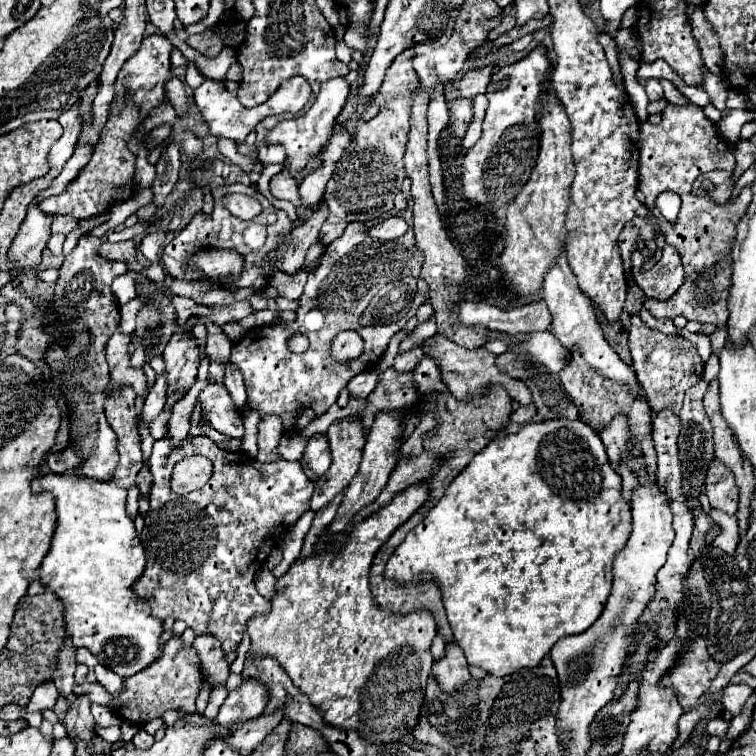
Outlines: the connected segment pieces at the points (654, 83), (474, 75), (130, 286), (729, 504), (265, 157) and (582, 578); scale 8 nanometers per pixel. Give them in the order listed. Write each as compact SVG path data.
M648 78L646 84L644 84L644 88L646 88L646 94L648 94L650 100L664 98L664 94L662 94L662 86L660 86L660 80L658 80L658 78Z
M484 66L484 68L474 68L474 70L464 72L462 78L454 80L454 92L460 98L468 98L472 100L478 94L484 94L492 76L492 68L494 66Z
M116 278L112 284L112 292L116 296L116 300L120 304L130 302L132 298L136 298L136 290L134 290L134 280L132 278Z
M712 460L712 464L708 466L706 496L708 496L710 504L712 504L712 508L722 510L722 512L726 512L730 516L738 508L738 488L736 488L734 476L718 460Z
M258 146L258 160L266 166L266 164L282 164L284 162L284 150L278 146Z
M542 420L524 426L516 434L506 434L502 438L494 438L492 442L482 448L472 462L450 482L444 496L438 500L438 504L428 512L422 524L418 524L410 534L404 538L404 542L392 552L390 560L386 562L384 576L400 586L422 586L422 576L432 576L432 582L438 586L444 602L444 610L448 616L448 622L454 632L456 644L464 650L466 660L470 666L484 668L492 676L506 676L522 668L538 666L538 662L552 650L552 646L558 642L558 638L568 634L580 634L586 628L590 628L596 618L602 614L604 604L610 596L612 588L612 562L616 552L626 546L630 530L632 530L632 516L628 510L628 504L624 502L622 494L622 480L612 470L604 444L600 436L586 426L580 420Z

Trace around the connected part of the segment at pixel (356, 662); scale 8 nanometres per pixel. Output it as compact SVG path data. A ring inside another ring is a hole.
M420 482L418 484L412 484L410 488L402 490L400 494L396 494L392 498L392 502L388 506L384 506L382 510L378 510L376 514L364 518L362 522L354 524L352 532L346 536L346 534L334 534L330 538L326 538L326 534L322 534L320 542L316 544L316 552L302 560L302 562L294 562L290 566L290 570L278 580L278 592L276 596L270 600L272 602L272 610L268 616L256 616L248 622L248 634L250 634L250 650L246 652L246 666L248 664L254 664L254 658L264 658L264 656L272 656L278 660L278 664L286 670L286 674L290 676L292 684L310 698L312 706L316 706L320 712L322 712L322 718L326 720L328 726L334 726L334 728L342 728L342 730L356 730L358 736L366 742L374 742L374 744L390 744L390 742L398 742L402 740L402 736L406 734L412 734L412 730L418 726L418 718L420 718L420 706L424 702L424 690L426 690L426 680L430 676L430 668L434 664L434 658L430 654L430 644L432 644L432 638L436 636L436 624L434 624L434 618L430 612L424 612L424 610L418 610L418 612L410 612L410 614L392 614L392 612L382 612L376 608L376 602L372 600L372 594L370 594L370 584L368 584L368 570L370 570L370 564L372 564L372 558L374 558L374 552L390 538L390 534L400 526L404 524L420 506L422 502L426 500L428 492L426 492L426 486L422 486ZM328 542L336 542L338 548L334 552L328 550Z

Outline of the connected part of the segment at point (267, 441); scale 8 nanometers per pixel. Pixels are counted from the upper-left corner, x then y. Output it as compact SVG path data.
M276 416L262 420L258 424L258 454L256 460L260 463L270 463L278 460L278 444L282 438L282 422Z

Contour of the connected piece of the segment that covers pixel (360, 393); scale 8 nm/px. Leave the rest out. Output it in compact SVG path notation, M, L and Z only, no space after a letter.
M366 370L366 372L360 372L356 374L350 382L348 382L348 392L352 398L358 398L358 400L364 400L376 386L378 378L376 378L376 370Z

